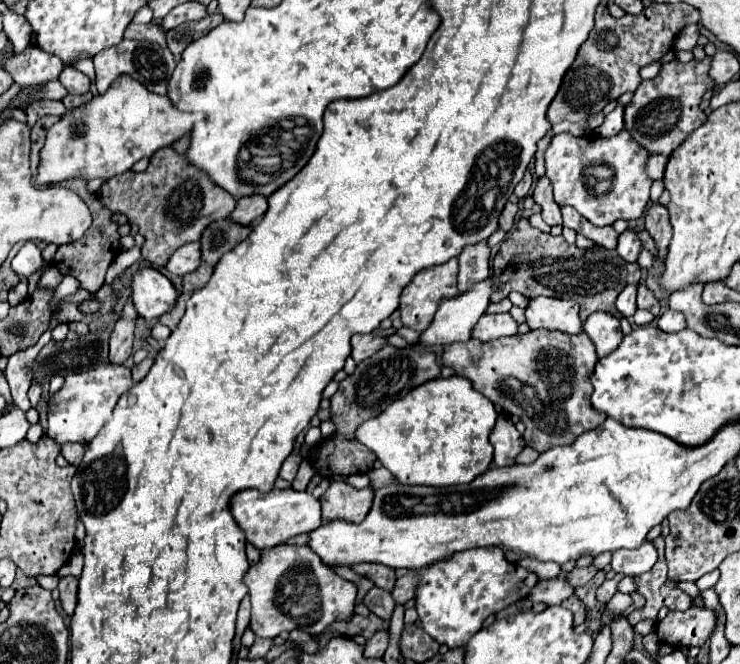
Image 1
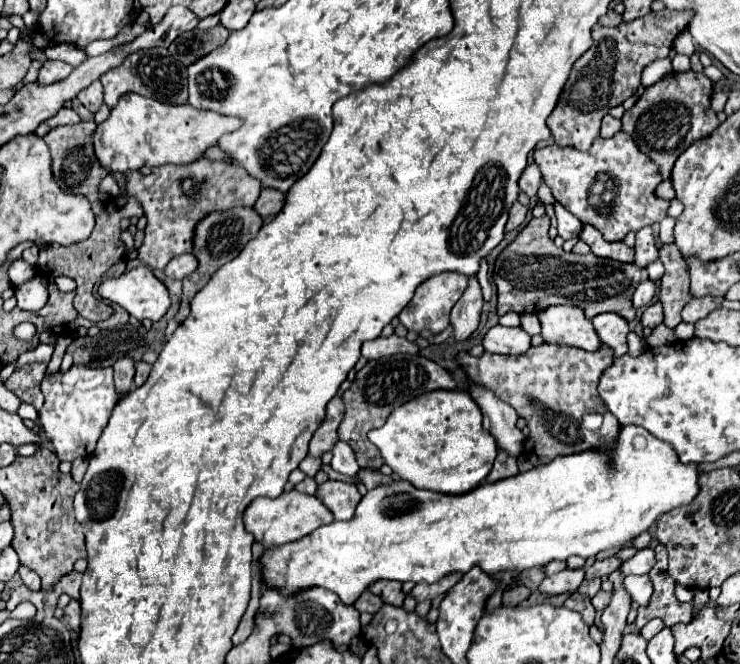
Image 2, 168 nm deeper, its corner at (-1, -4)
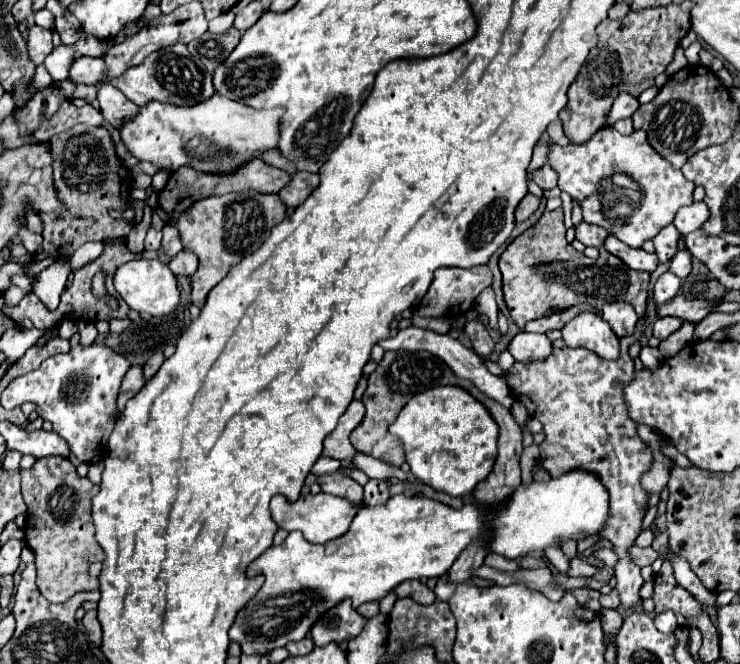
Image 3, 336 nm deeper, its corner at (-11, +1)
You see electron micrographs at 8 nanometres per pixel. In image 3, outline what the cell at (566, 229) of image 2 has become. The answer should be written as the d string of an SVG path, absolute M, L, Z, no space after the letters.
M580 222L574 226L576 228L576 240L580 240L582 244L586 246L596 246L596 248L602 248L602 242L604 238L608 236L608 232L600 226L592 226L588 222Z

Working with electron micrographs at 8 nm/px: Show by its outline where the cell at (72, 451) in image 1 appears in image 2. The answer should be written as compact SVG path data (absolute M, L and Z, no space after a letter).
M78 457L76 461L72 461L72 479L76 483L82 481L84 473L86 473L86 467L88 467L88 459L86 457Z

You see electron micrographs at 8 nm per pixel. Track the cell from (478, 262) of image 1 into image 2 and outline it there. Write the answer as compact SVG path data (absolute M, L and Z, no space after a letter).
M470 277L470 285L458 305L454 305L450 323L454 327L454 337L456 341L466 341L470 335L478 329L480 323L480 313L482 313L482 293L476 277Z

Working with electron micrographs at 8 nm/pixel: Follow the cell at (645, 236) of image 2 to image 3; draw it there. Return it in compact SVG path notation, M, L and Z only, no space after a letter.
M674 224L662 228L656 238L654 238L654 246L656 246L656 256L660 260L660 264L666 264L678 248L678 240L680 240L680 232L676 230Z

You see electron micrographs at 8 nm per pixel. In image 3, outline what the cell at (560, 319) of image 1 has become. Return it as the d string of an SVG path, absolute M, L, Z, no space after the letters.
M580 312L564 326L564 342L570 348L588 348L606 360L618 358L620 344L608 322L592 312Z

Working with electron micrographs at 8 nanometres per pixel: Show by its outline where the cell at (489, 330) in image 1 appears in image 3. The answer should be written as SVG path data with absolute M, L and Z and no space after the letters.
M518 332L508 344L508 352L514 356L514 360L542 360L552 352L552 342L546 338L546 334Z

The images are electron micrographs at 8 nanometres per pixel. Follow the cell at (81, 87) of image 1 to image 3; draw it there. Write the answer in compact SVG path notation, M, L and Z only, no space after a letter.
M104 82L98 88L98 102L100 102L100 112L112 128L120 128L122 120L136 116L138 106L132 104L118 88L114 88L110 82Z

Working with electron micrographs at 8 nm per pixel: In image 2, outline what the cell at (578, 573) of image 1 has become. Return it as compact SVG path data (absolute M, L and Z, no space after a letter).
M608 557L604 561L594 561L594 565L590 565L586 569L586 579L594 579L594 577L606 577L612 571L616 571L624 561L618 557Z

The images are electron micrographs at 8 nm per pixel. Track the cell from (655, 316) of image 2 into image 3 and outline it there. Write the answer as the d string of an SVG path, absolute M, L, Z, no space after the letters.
M658 316L656 318L656 322L654 322L654 336L656 338L660 338L660 340L664 340L664 338L668 338L674 330L678 330L682 326L682 320L676 320L674 316Z

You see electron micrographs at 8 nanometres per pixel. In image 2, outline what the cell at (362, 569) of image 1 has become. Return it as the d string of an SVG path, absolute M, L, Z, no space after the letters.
M378 581L378 585L372 585L370 591L374 595L382 597L384 603L390 603L394 607L402 607L404 605L406 593L402 591L402 583L398 583L398 581Z

